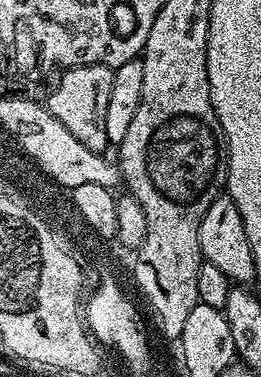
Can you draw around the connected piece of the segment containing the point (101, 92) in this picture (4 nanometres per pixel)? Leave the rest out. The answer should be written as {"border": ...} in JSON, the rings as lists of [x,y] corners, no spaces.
{"border":[[[89,64],[88,66],[67,68],[59,76],[62,77],[59,78],[58,85],[51,90],[50,97],[44,100],[45,108],[64,124],[65,129],[72,134],[72,138],[84,142],[84,146],[88,146],[88,150],[105,153],[106,148],[108,148],[108,141],[104,130],[104,117],[108,115],[108,98],[112,94],[114,69],[103,64]]]}

